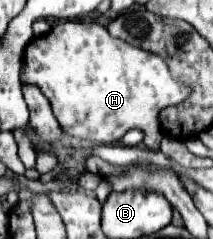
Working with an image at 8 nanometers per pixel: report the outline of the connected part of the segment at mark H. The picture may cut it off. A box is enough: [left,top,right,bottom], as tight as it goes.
[20,20,190,152]

